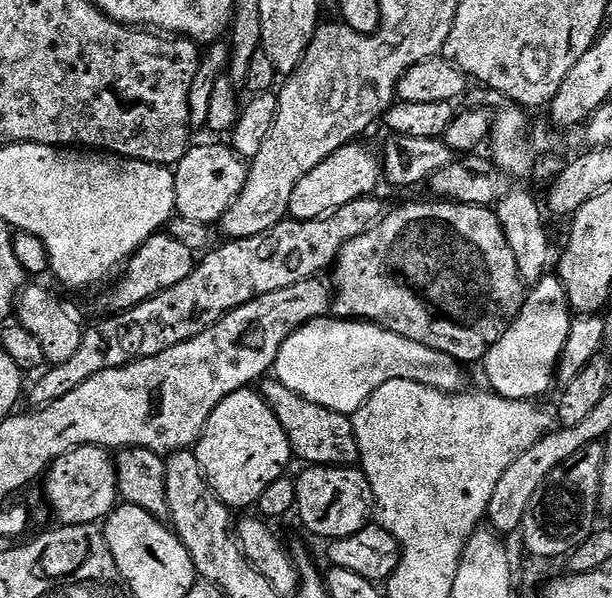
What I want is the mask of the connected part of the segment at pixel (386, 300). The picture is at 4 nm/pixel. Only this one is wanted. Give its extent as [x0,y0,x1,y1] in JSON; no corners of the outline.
[330,201,526,365]

